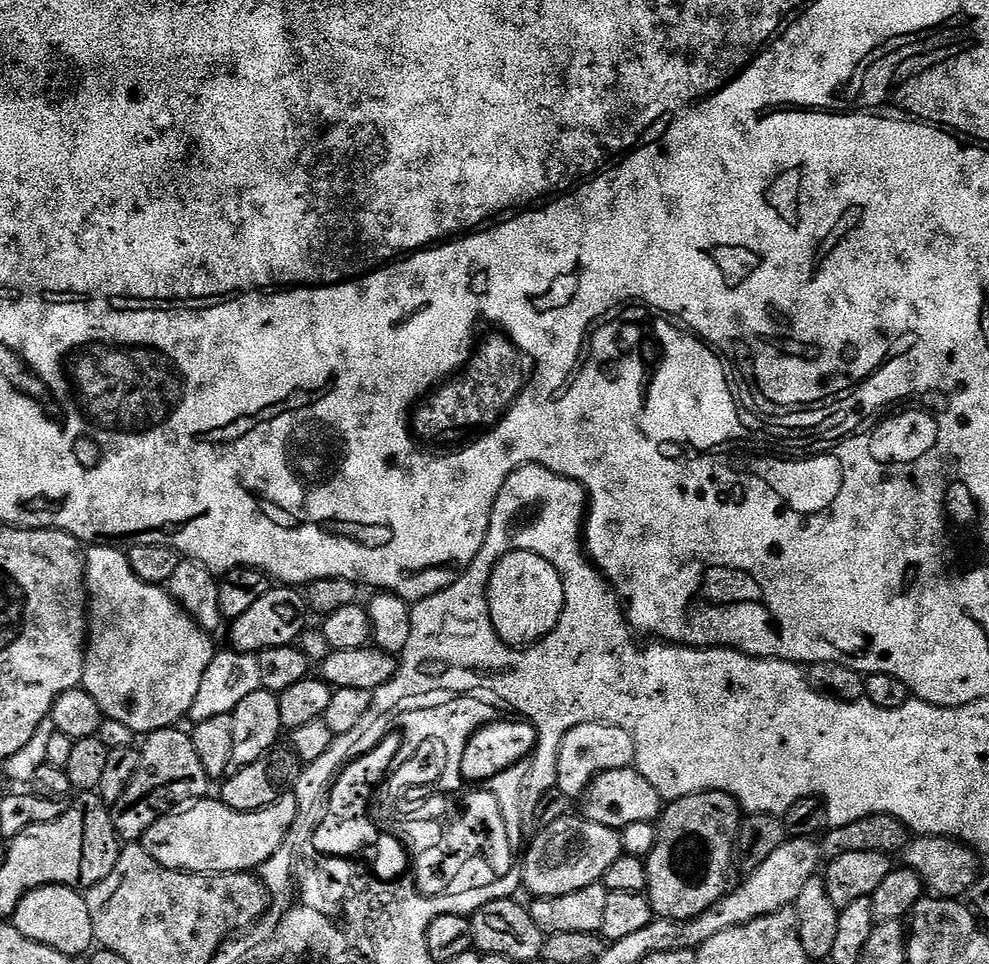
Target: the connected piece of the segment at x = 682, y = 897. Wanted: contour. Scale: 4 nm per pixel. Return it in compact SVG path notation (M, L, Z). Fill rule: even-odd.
M695 792L689 796L683 796L677 800L671 801L661 812L658 823L656 824L656 841L654 842L654 850L648 857L646 857L646 863L648 866L648 886L646 889L646 895L653 913L659 919L662 920L689 920L694 918L698 914L702 914L706 910L710 910L710 906L714 906L714 902L718 902L720 899L731 892L734 887L734 879L732 875L735 874L737 868L737 853L734 851L734 841L736 839L736 832L740 828L740 822L742 819L742 809L739 804L736 803L734 797L725 792Z

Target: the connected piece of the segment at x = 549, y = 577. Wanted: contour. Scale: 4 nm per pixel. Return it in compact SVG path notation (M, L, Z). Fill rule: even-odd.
M512 551L495 564L487 598L491 622L500 640L524 648L544 639L556 628L565 608L565 584L548 559L534 551Z

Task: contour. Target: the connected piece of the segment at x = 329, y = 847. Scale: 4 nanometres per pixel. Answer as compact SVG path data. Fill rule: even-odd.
M389 732L383 735L367 752L355 757L344 766L342 777L334 782L331 793L334 797L329 801L326 814L317 821L317 833L310 836L312 850L321 857L330 857L334 860L348 858L358 853L366 844L374 844L380 828L373 824L368 816L369 804L372 800L370 792L374 791L387 779L395 767L397 756L402 746L401 735ZM346 775L350 778L346 778Z

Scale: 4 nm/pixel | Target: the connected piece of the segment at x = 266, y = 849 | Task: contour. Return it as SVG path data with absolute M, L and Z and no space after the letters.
M292 794L278 798L278 802L271 804L269 808L259 808L253 812L243 812L231 808L219 798L201 798L158 818L158 822L154 822L154 826L150 826L150 830L142 840L159 864L179 872L206 872L209 874L213 872L252 872L259 870L284 844L289 833L296 828L294 827L296 815L301 815L301 812L300 803Z

